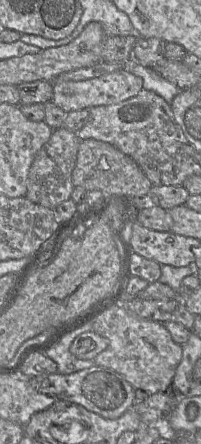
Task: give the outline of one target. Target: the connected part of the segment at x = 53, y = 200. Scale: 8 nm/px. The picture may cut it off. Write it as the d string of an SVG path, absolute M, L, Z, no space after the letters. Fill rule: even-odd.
M64 127L52 131L49 140L41 147L31 164L27 178L26 198L35 204L53 210L71 198L74 185L72 172L76 164L78 147L82 140Z

